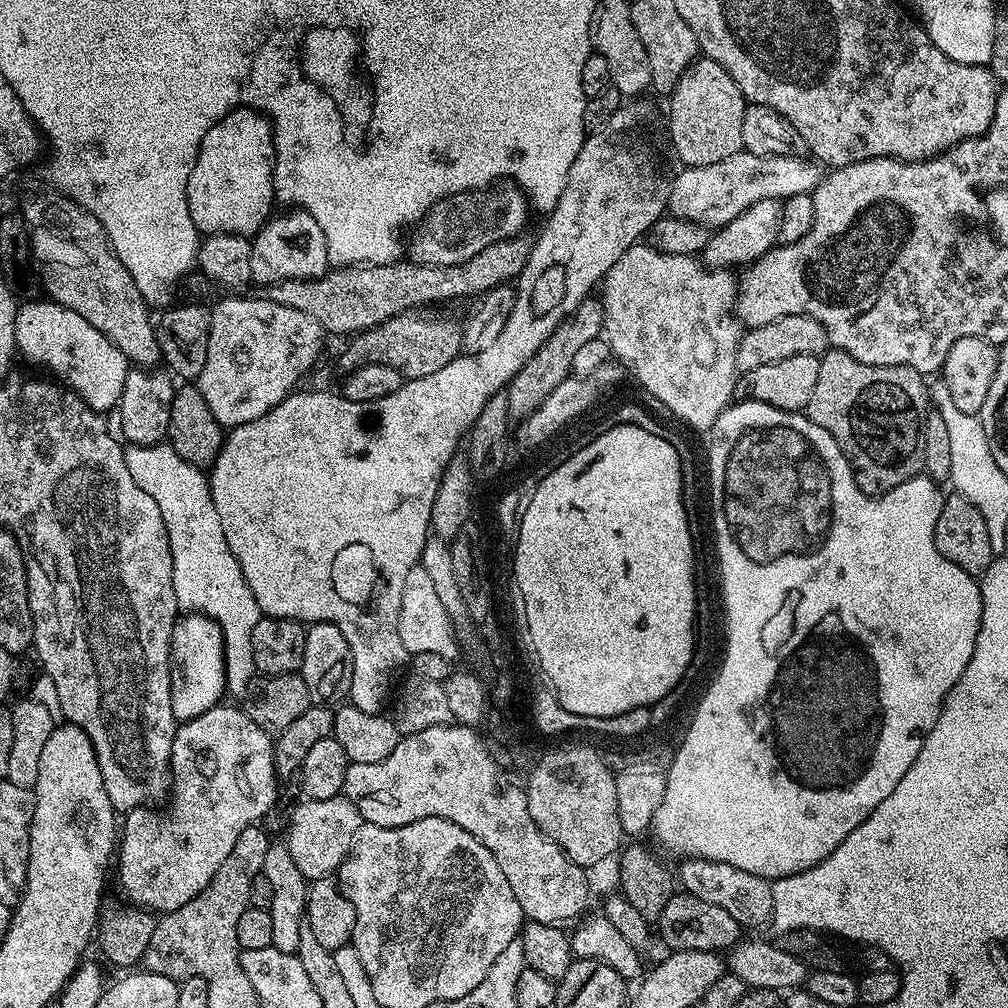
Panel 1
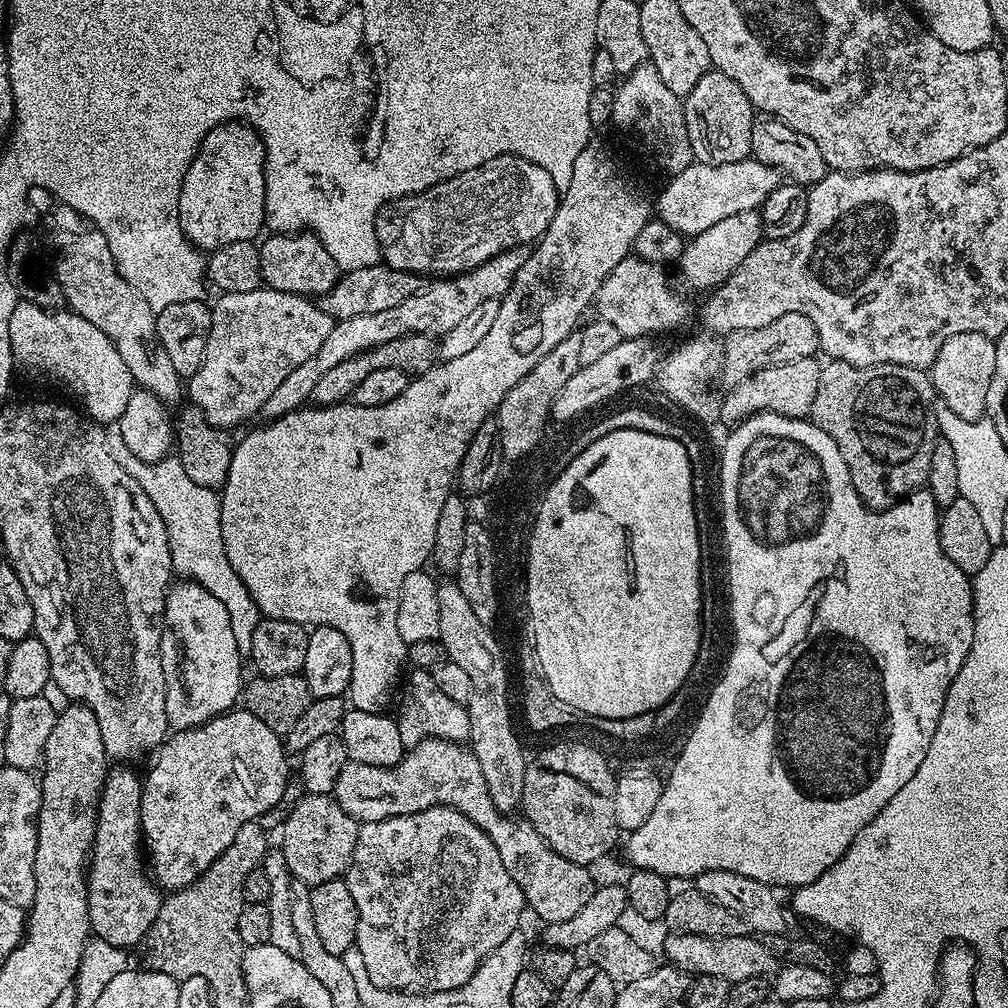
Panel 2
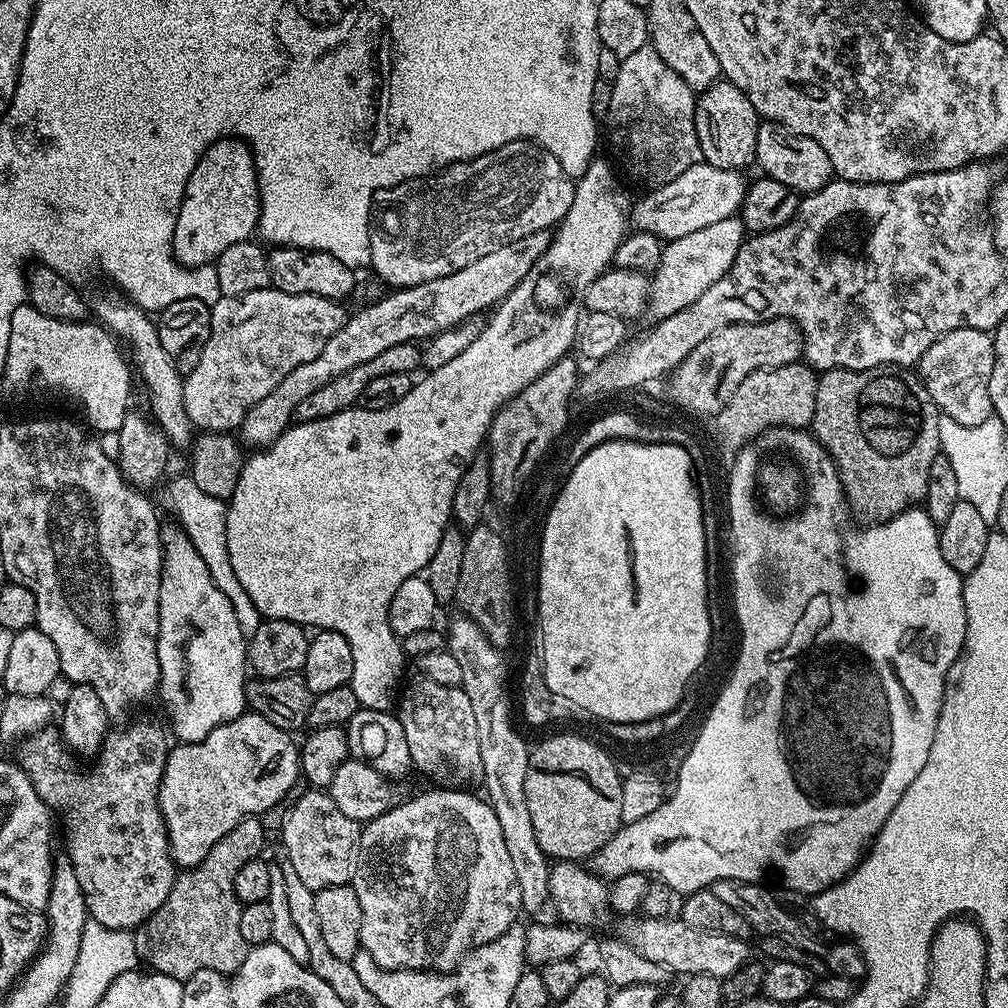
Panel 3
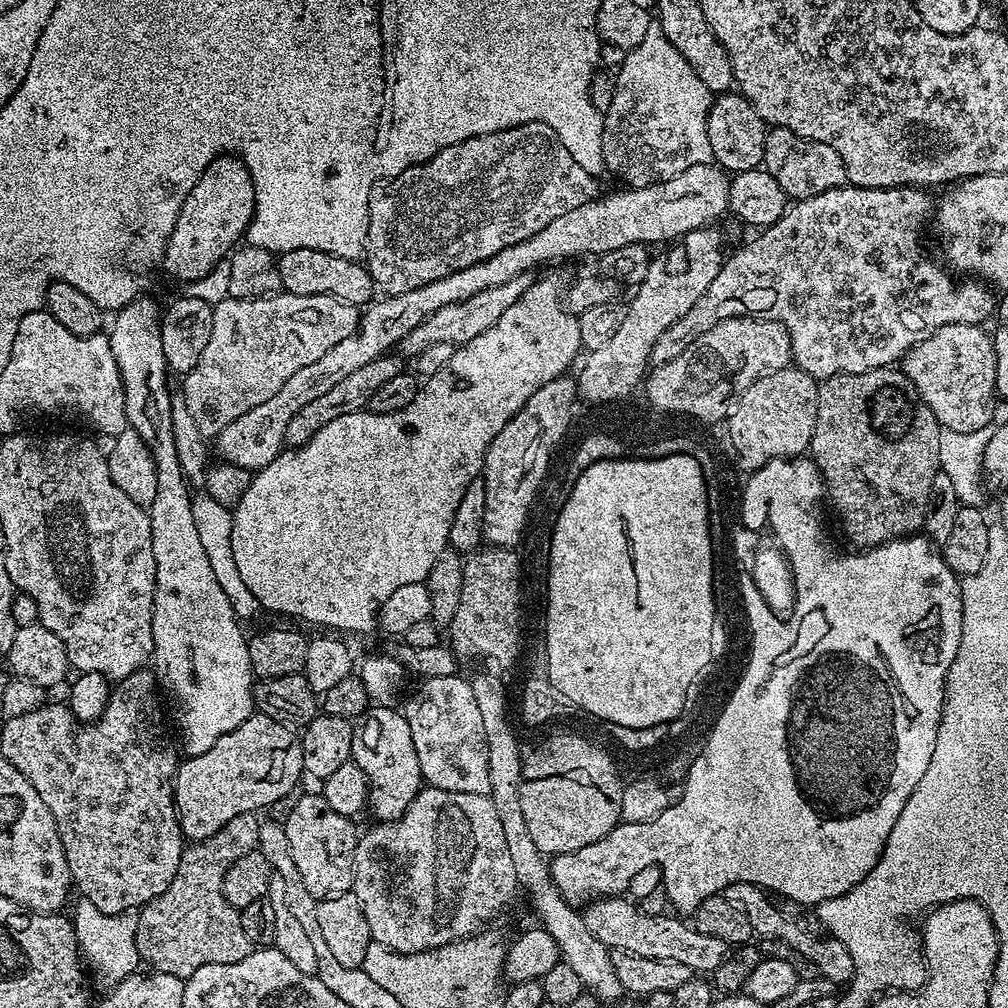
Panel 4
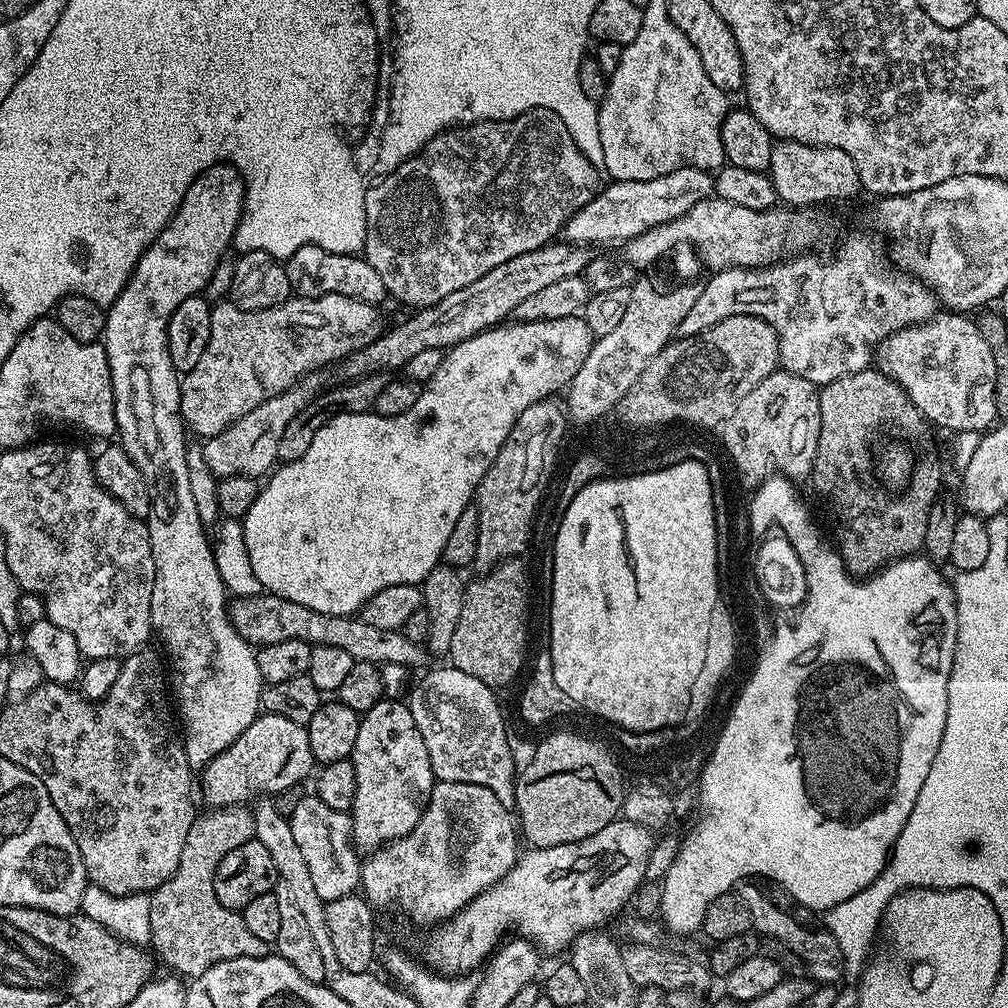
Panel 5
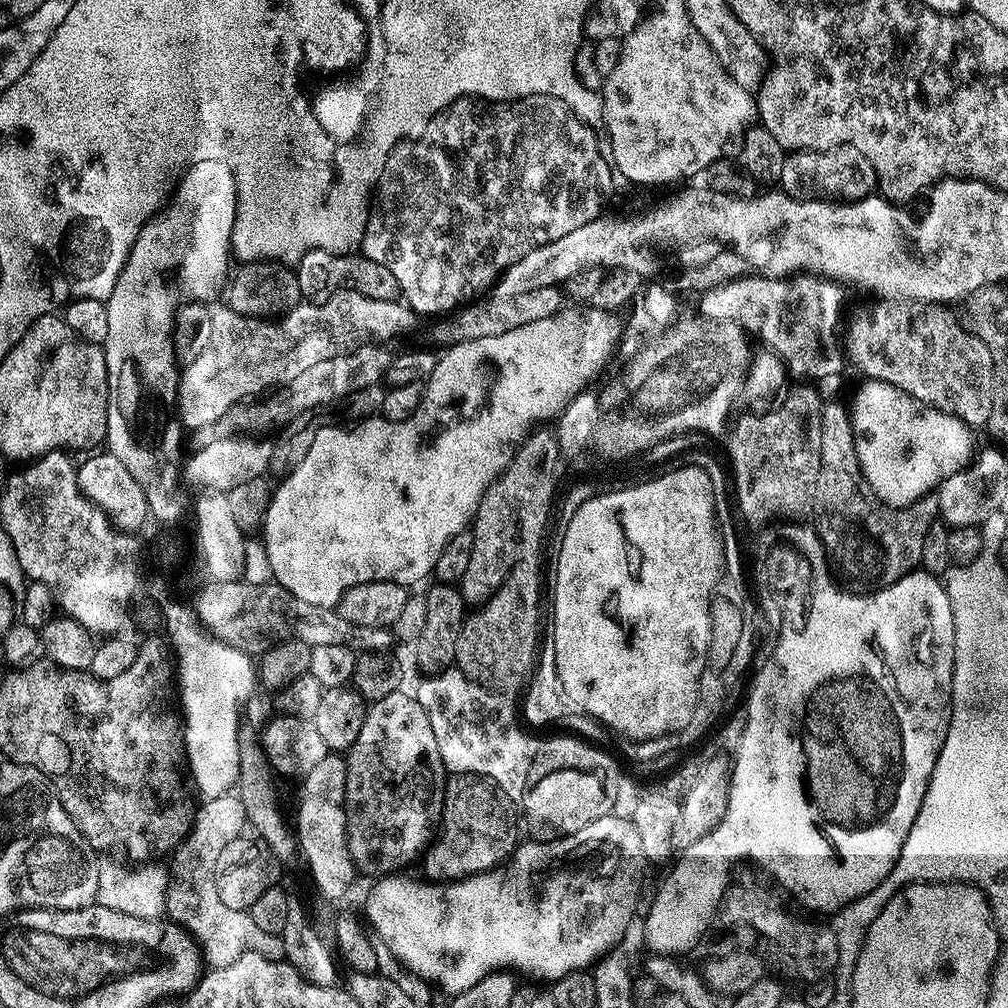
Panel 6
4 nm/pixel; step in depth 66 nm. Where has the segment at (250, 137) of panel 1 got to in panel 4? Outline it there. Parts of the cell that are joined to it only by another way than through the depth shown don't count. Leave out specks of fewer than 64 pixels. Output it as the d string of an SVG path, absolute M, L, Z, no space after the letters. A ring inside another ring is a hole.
M235 154L216 157L210 166L206 166L198 182L194 182L194 190L190 190L186 202L182 202L178 222L174 222L174 230L164 251L163 271L185 282L201 280L206 278L206 274L216 272L220 259L222 264L241 243L253 214L254 182L250 170Z

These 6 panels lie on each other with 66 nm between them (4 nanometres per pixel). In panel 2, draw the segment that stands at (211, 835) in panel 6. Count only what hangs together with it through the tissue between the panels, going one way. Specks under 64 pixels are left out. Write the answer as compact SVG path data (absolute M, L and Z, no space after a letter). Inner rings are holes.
M251 820L234 834L234 842L190 886L163 897L158 918L150 926L142 941L147 967L153 972L170 974L170 978L182 981L186 978L202 978L208 983L213 1001L220 1004L236 1004L245 999L248 988L244 984L244 950L242 938L238 938L238 914L242 914L244 876L261 867L264 856L270 851L268 836L263 823Z

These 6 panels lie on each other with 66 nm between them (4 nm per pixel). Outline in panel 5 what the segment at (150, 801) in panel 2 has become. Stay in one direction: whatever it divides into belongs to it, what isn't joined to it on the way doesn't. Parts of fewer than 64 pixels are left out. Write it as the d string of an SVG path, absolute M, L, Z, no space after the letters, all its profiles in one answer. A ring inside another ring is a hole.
M264 712L257 716L254 723L246 726L246 730L242 730L242 734L238 734L238 738L229 748L222 750L222 754L218 754L209 764L204 765L198 776L198 792L199 795L200 792L204 795L209 809L228 808L232 804L244 806L249 803L248 799L255 792L262 792L258 794L284 792L287 788L302 783L311 768L314 768L314 761L307 727L298 722L290 722L290 718L282 718L273 712Z

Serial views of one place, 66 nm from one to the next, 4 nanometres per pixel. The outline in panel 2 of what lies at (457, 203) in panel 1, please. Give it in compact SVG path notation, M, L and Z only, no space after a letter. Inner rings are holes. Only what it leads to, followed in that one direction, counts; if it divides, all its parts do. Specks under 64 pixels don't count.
M497 154L493 160L485 160L477 168L465 168L462 174L441 178L436 184L425 187L423 192L401 195L400 199L393 200L384 205L376 216L376 237L383 263L394 270L413 272L414 275L427 278L447 278L462 272L471 272L479 264L484 264L500 252L509 252L512 248L531 245L543 236L544 231L550 226L550 222L556 213L558 203L558 189L556 183L550 178L550 174L542 166L531 164L526 157L519 154Z

